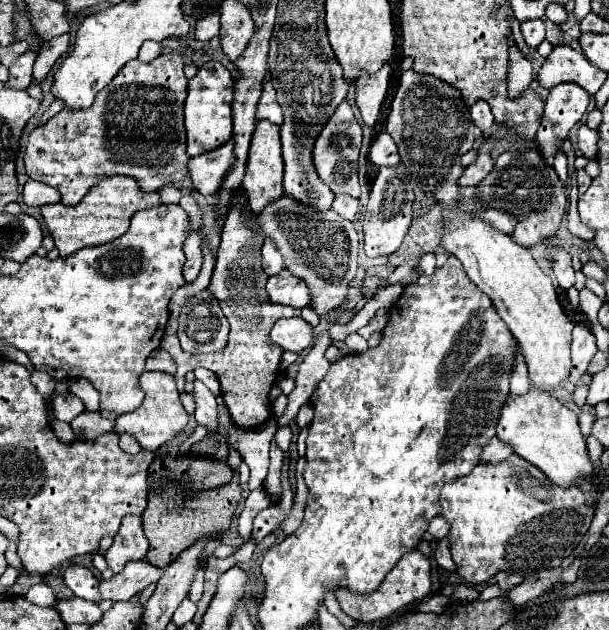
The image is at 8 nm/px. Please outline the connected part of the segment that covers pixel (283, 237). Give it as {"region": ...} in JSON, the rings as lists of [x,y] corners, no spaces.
{"region":[[[281,196],[273,204],[269,204],[261,214],[253,214],[247,210],[247,216],[263,226],[263,234],[271,236],[285,258],[285,268],[289,268],[295,276],[303,278],[311,290],[313,304],[311,308],[325,316],[337,308],[347,306],[347,290],[349,282],[357,272],[357,246],[359,236],[353,224],[341,218],[337,212],[319,212],[303,204],[295,204],[295,200]]]}

